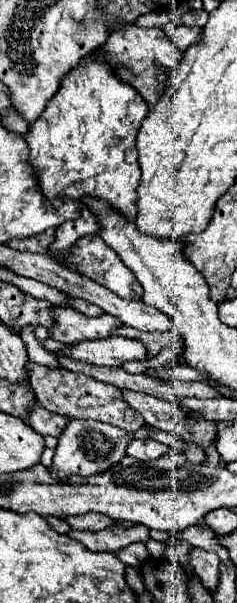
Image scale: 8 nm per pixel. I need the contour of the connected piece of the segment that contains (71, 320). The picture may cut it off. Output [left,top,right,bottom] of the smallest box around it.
[51,306,123,342]

